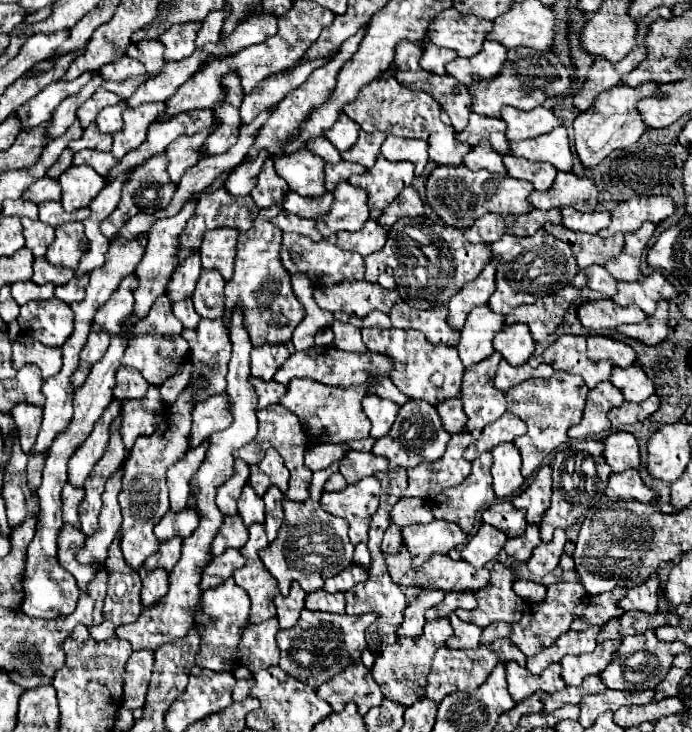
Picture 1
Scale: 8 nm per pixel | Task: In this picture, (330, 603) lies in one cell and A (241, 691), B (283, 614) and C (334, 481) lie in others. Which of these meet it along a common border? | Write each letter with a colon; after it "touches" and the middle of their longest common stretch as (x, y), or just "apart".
A: apart
B: touches (304, 600)
C: apart

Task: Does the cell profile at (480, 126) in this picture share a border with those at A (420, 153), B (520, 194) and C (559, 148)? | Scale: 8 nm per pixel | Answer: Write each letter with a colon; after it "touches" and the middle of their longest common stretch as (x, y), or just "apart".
A: apart
B: apart
C: touches (509, 147)

